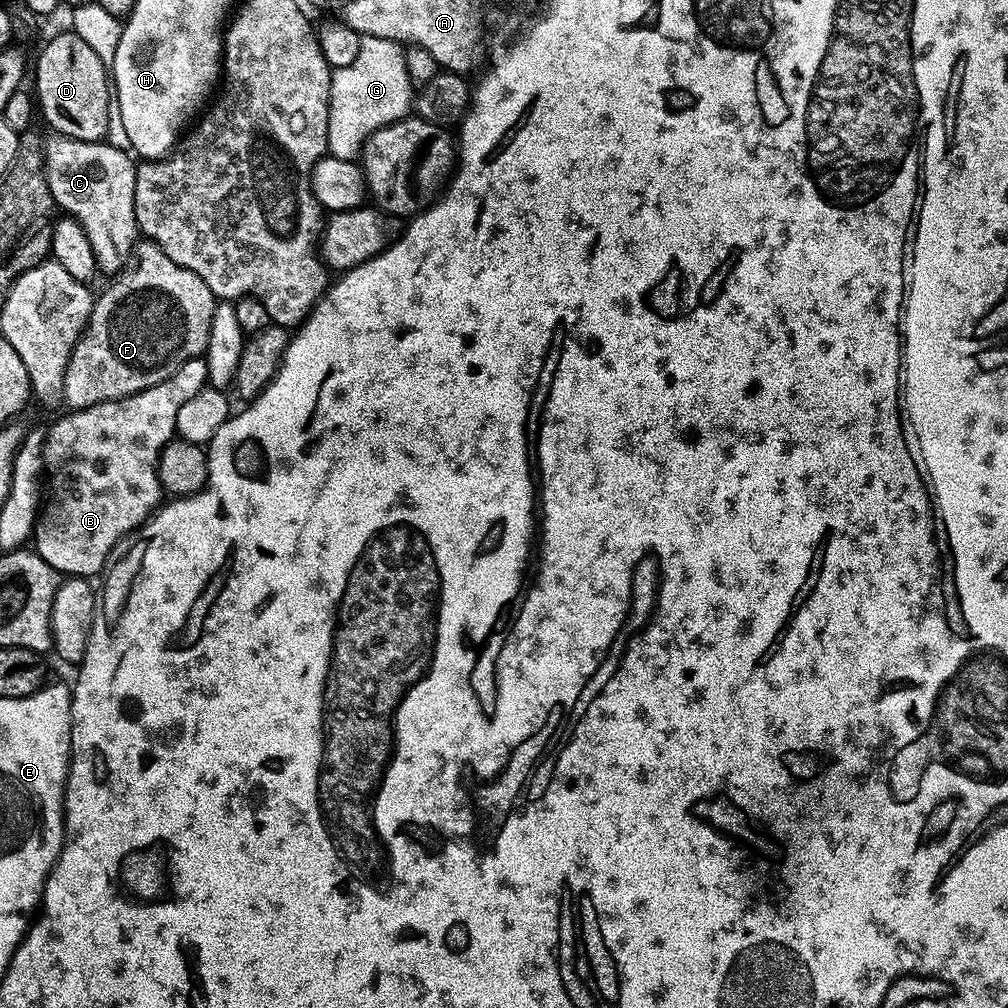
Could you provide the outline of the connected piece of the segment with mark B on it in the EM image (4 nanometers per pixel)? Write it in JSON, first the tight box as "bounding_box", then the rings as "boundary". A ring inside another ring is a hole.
{"bounding_box":[34,358,208,578],"boundary":[[[201,358],[181,366],[166,382],[158,382],[138,394],[110,404],[99,404],[100,416],[94,407],[82,408],[58,419],[45,435],[43,446],[50,490],[38,512],[34,529],[34,551],[54,570],[65,577],[96,578],[105,571],[112,547],[127,532],[135,533],[162,504],[162,489],[157,472],[161,453],[177,435],[176,419],[182,406],[208,384],[208,362]]]}

